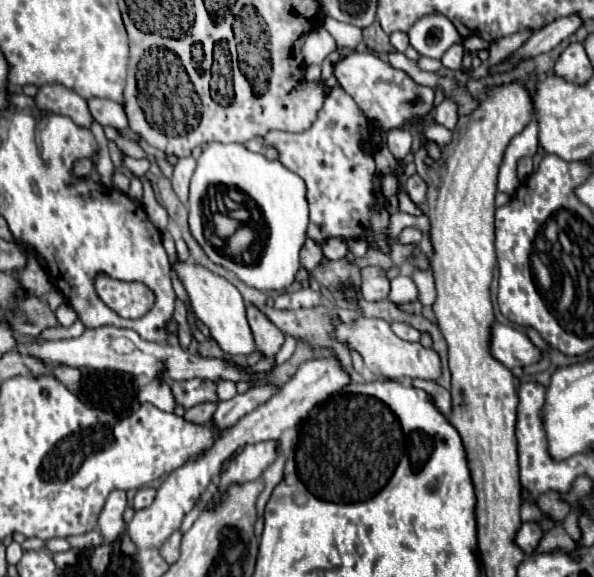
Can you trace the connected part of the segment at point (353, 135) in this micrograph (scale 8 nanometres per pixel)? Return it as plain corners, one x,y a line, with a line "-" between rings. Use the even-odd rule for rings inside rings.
333,89
325,97
319,117
307,131
295,135
271,135
269,131
263,139
267,147
271,145
277,149
283,165
305,181
311,209
307,235
315,243
323,245
331,237
357,239
365,235
371,213
371,195
379,189
379,177
373,157
359,149
361,141
369,139
369,121
345,91

